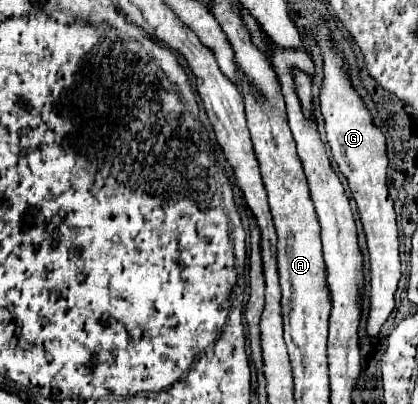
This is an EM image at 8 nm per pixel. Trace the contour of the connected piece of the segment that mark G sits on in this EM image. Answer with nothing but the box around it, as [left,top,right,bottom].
[318,23,400,337]

